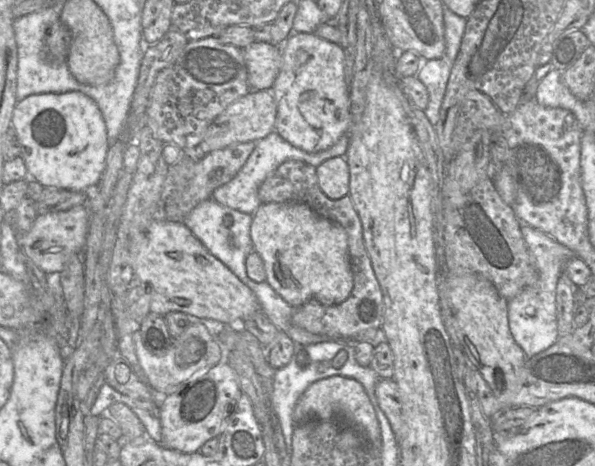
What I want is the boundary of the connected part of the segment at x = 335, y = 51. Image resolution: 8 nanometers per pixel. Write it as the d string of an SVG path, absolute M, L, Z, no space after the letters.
M292 32L280 46L282 65L270 90L277 106L275 132L305 152L326 150L351 128L343 48L314 33L296 32Z

